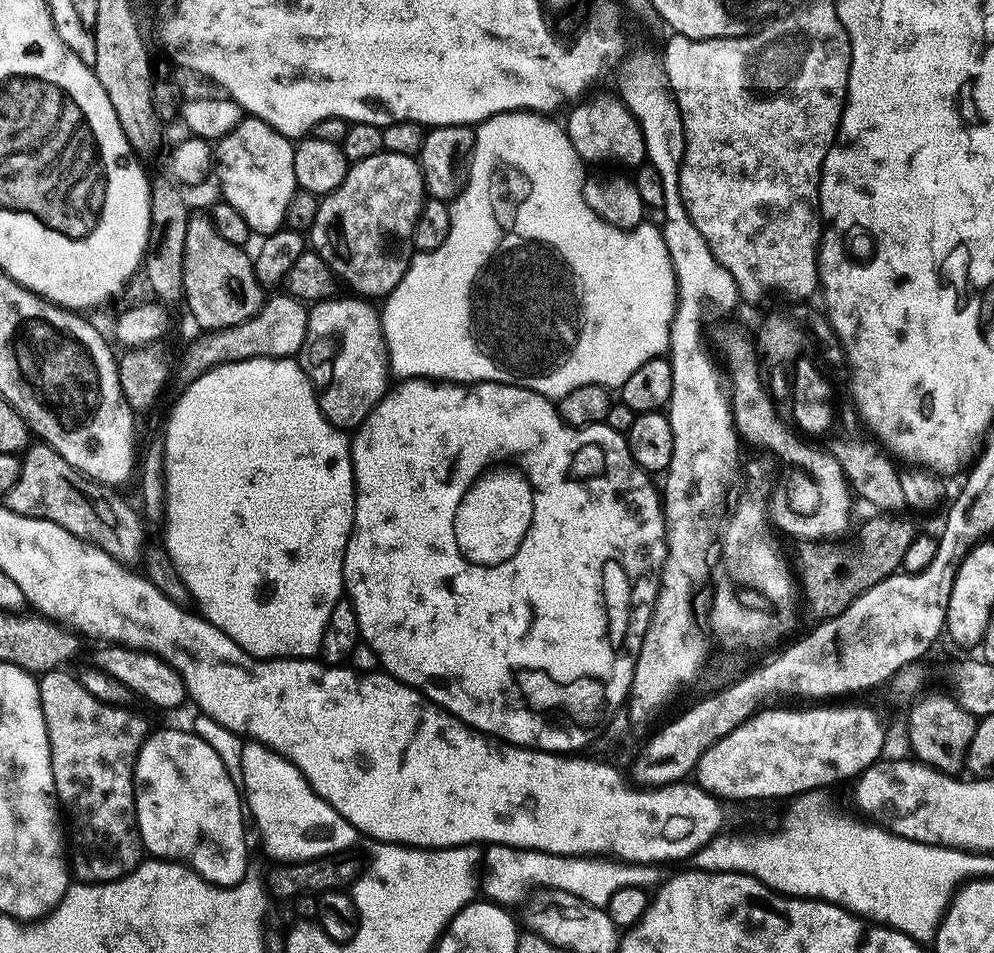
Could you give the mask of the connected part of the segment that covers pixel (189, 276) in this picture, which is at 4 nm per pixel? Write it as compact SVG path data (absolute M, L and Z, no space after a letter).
M189 215L186 226L185 254L182 262L182 300L188 303L188 312L204 330L229 328L246 322L260 311L266 292L255 277L253 257L234 242L226 242L214 230L211 215Z

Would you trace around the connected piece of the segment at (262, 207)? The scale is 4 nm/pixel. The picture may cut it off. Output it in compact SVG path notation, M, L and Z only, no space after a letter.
M248 116L214 144L214 176L220 179L223 203L234 206L253 233L267 237L285 227L286 206L298 191L294 178L294 144L291 139L256 116Z

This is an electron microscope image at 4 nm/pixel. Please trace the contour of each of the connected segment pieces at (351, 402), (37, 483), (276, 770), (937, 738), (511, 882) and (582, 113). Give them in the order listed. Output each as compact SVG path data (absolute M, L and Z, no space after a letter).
M367 299L315 301L308 308L308 329L298 353L300 369L306 373L309 382L316 389L316 401L320 413L333 426L341 430L355 430L370 414L372 407L384 397L390 387L388 347L384 345L384 331L380 325L380 312L372 309Z
M36 442L23 453L22 474L18 474L18 482L14 482L14 490L7 492L2 497L2 502L14 514L54 522L58 526L62 526L62 530L70 530L70 534L74 534L74 538L90 542L94 546L98 546L98 550L106 550L106 554L110 554L110 558L114 558L119 564L132 566L135 565L135 560L137 559L137 563L142 556L142 551L140 552L140 547L144 544L144 528L140 525L142 516L139 511L136 513L116 492L119 491L103 484L97 484L95 480L90 480L81 474L77 468L70 466L70 462L66 462L66 458L62 458L62 454L58 454L58 450L54 450L49 444Z
M245 742L242 746L242 778L244 787L242 789L243 799L246 801L247 811L250 813L250 820L256 823L260 831L260 840L264 844L300 844L301 853L309 857L330 856L337 852L343 852L349 846L348 835L350 829L348 824L319 796L311 786L307 778L286 758L279 756L272 748L265 744Z
M936 696L933 700L924 700L920 698L911 705L912 713L908 716L908 744L912 747L911 755L919 760L922 764L929 764L930 767L936 768L939 772L949 774L959 773L959 768L965 767L968 758L968 747L974 738L974 730L976 729L977 717L970 713L960 705L959 700L944 696Z
M489 844L482 852L482 892L485 897L491 898L501 906L512 906L516 899L519 901L535 886L557 888L574 894L594 906L604 908L614 894L624 887L647 889L655 885L661 879L660 870L656 866L630 864L615 858L601 858L596 854L555 856L549 852L535 852L533 848L511 848L505 844Z
M619 95L591 96L573 103L572 114L566 119L568 137L570 142L574 142L574 150L578 150L581 160L588 166L615 166L620 170L639 168L646 160L646 142L634 114L630 114Z

